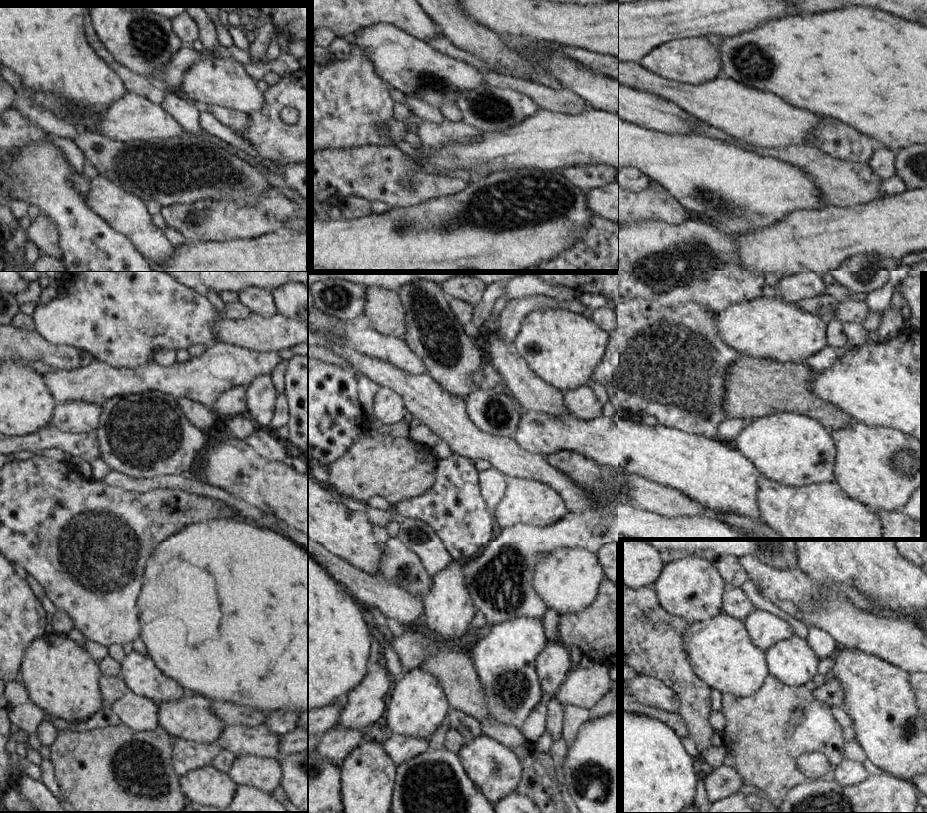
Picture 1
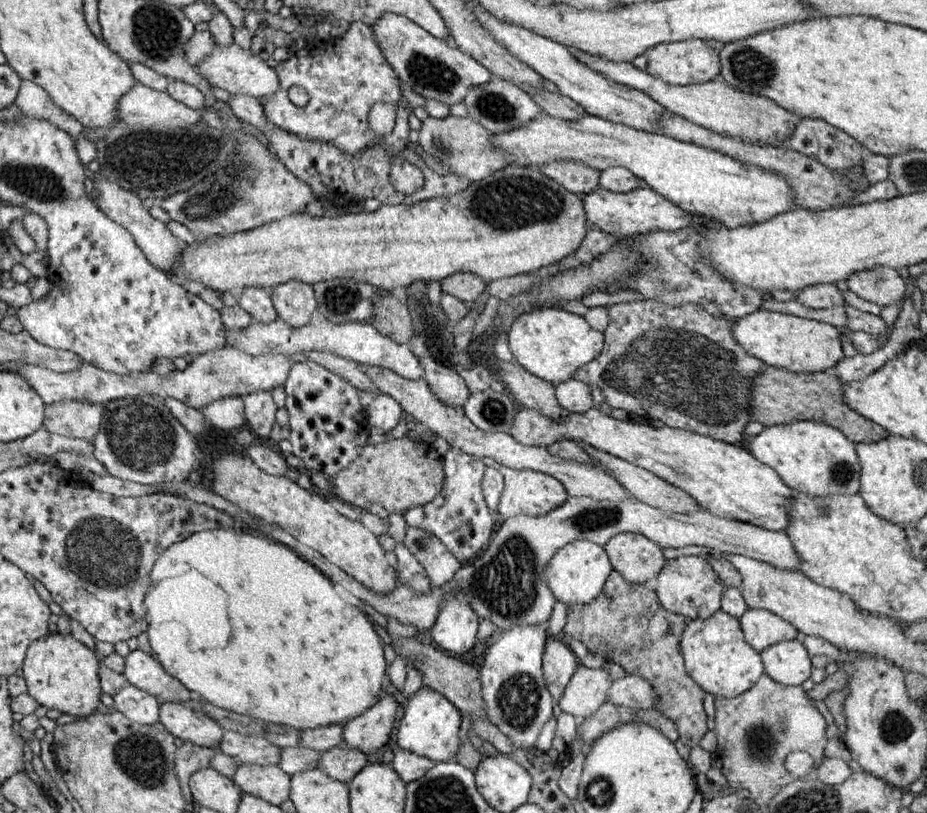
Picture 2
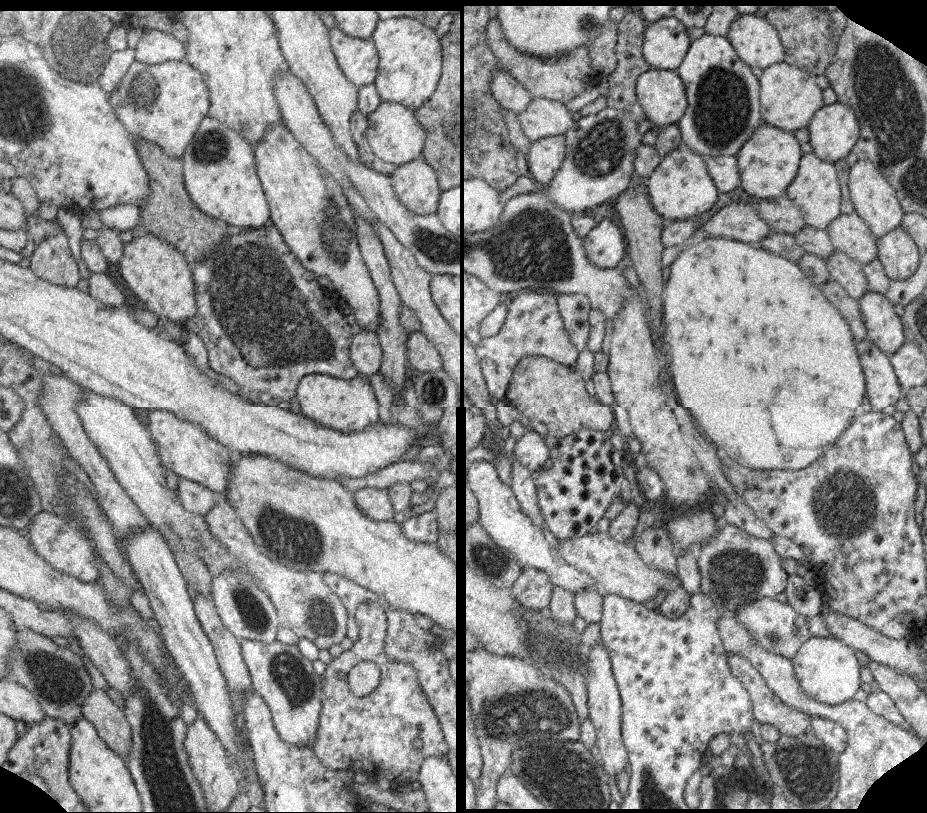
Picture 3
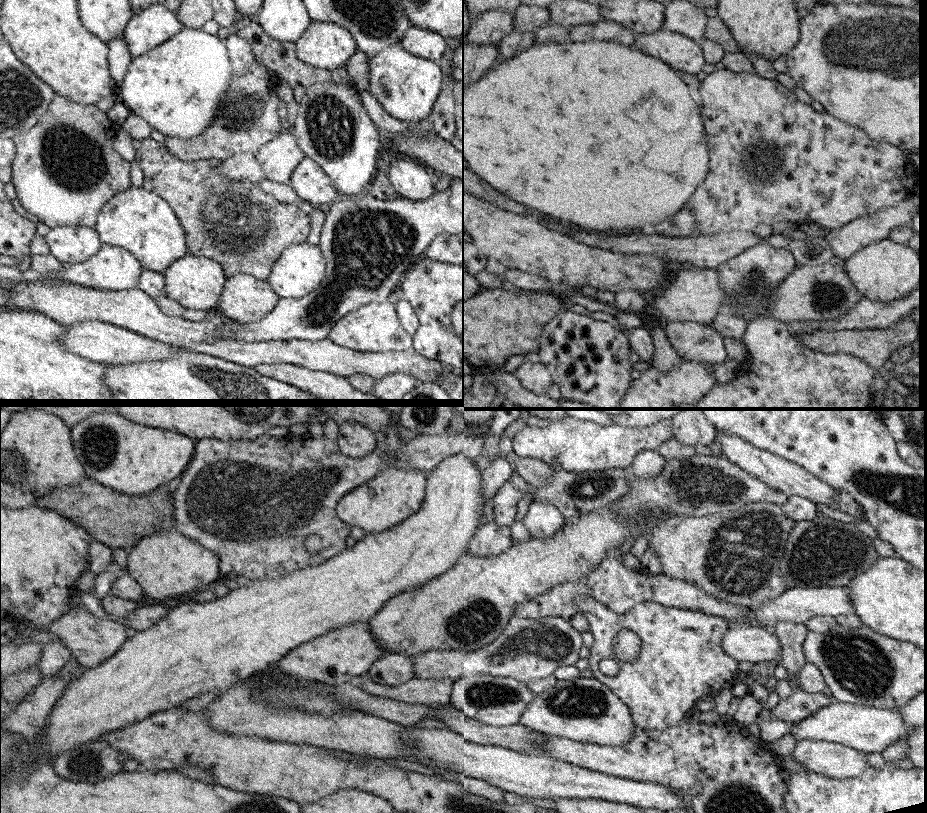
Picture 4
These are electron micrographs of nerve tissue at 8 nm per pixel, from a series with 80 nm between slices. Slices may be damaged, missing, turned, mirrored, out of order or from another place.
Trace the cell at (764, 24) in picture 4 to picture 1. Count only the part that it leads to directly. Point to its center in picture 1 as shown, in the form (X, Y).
(61, 678)

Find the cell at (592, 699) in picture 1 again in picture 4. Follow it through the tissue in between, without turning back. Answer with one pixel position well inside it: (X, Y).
(277, 158)

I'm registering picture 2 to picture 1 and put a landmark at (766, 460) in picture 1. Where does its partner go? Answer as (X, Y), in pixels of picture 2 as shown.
(785, 466)

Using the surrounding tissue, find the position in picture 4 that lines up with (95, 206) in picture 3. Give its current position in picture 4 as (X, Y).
(77, 576)

